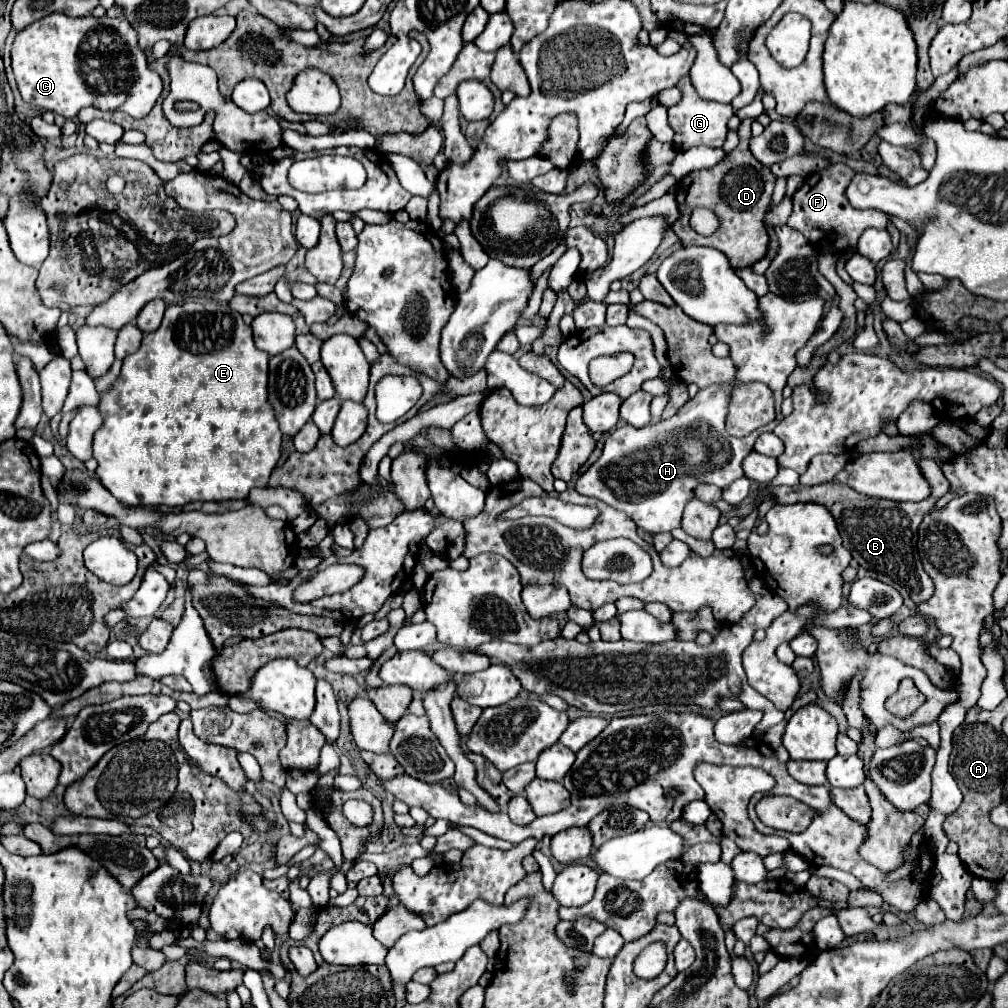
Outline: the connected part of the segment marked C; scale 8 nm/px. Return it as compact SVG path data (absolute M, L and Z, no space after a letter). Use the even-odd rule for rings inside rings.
M49 14L17 32L11 48L11 62L23 100L33 108L51 110L65 118L75 118L85 106L115 112L121 110L123 104L129 116L145 118L161 94L161 78L147 66L145 54L137 46L137 34L133 34L129 22L123 18L69 18L65 14Z

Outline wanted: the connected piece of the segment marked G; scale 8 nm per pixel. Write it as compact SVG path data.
M685 76L677 86L683 92L683 100L669 108L669 124L675 132L673 144L679 150L689 150L699 144L705 144L711 148L721 148L725 142L725 134L727 134L727 120L733 116L731 104L721 104L721 102L697 98L697 94L693 94L693 86L689 82L689 76Z

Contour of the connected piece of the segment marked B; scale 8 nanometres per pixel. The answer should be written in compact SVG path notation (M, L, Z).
M919 458L919 468L921 469L924 477L931 485L931 496L921 500L921 502L893 502L893 500L879 500L879 498L871 498L871 496L861 496L859 492L851 490L849 486L841 486L837 482L825 482L825 484L819 484L819 486L779 486L779 488L765 488L763 492L773 492L777 496L777 502L779 504L795 504L795 502L817 502L817 504L823 504L829 508L829 512L833 514L835 522L839 524L839 532L841 532L841 538L843 538L843 546L853 554L853 558L859 562L861 568L865 570L873 570L877 574L883 574L883 576L889 576L893 582L897 582L899 586L903 586L909 594L911 594L911 600L919 606L921 602L927 602L931 596L933 596L933 582L931 578L925 574L923 566L921 566L921 560L919 560L919 552L917 552L917 528L923 520L923 516L935 506L935 502L948 492L949 482L945 478L941 468L933 458Z

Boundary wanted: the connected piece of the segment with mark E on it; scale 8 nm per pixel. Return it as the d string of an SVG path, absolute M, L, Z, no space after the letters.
M183 302L183 304L167 306L161 326L155 332L145 334L141 350L125 358L117 386L113 386L109 394L101 396L99 410L103 414L103 426L95 432L95 438L93 438L93 458L99 462L95 472L101 478L101 482L109 488L109 492L117 500L125 502L127 506L169 506L169 508L179 508L195 500L221 502L231 498L247 498L251 488L267 486L269 476L277 466L277 460L281 458L281 438L283 438L273 406L267 400L267 364L269 364L269 354L255 346L251 326L247 326L241 320L241 314L237 314L229 304Z

